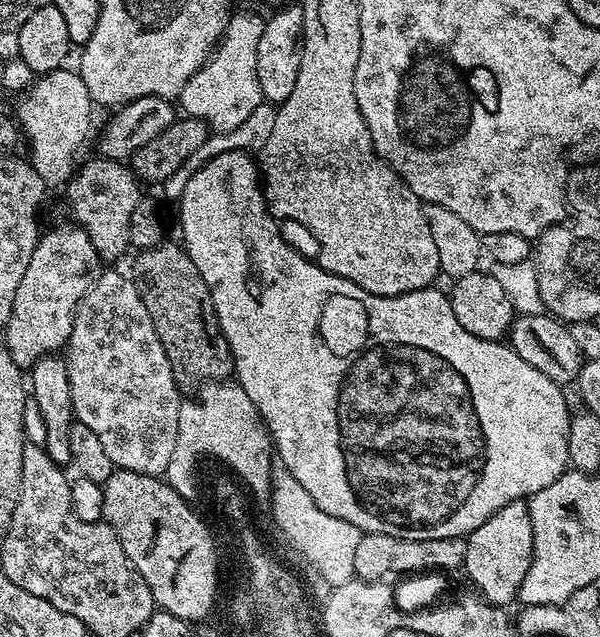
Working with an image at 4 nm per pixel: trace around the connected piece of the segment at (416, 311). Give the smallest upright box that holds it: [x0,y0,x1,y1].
[177,149,572,538]

